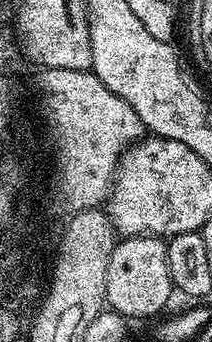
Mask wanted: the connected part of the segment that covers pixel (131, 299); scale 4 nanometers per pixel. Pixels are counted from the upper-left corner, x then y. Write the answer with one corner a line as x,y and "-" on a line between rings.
127,236
116,241
105,276
106,305
128,320
151,318
168,309
172,289
167,243
159,236

